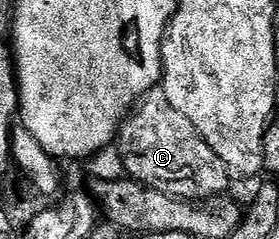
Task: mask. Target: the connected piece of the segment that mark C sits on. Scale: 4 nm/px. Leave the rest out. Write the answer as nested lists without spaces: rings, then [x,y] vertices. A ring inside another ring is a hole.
[[[161,89],[150,91],[133,108],[132,113],[126,116],[126,120],[118,129],[117,147],[119,153],[126,158],[125,174],[135,183],[143,183],[145,187],[151,187],[165,195],[172,195],[175,199],[187,201],[210,201],[225,192],[222,190],[225,189],[226,178],[228,178],[226,168],[223,167],[211,147],[200,137],[196,125],[192,125],[192,121],[188,121],[184,113],[180,113],[169,103],[166,94]]]

